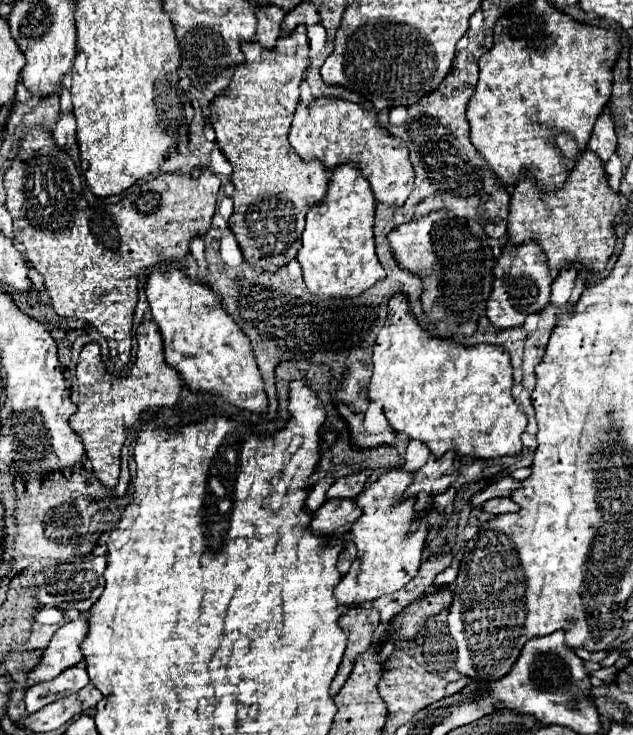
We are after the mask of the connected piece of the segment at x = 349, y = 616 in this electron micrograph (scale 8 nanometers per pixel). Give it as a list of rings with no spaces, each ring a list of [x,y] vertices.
[[[356,606],[356,608],[348,608],[348,612],[344,616],[340,616],[338,626],[344,630],[344,634],[348,634],[348,646],[346,646],[344,658],[340,662],[340,668],[332,680],[330,696],[334,696],[344,686],[346,678],[350,676],[350,672],[354,668],[356,656],[368,650],[378,624],[380,624],[380,614],[376,608]]]

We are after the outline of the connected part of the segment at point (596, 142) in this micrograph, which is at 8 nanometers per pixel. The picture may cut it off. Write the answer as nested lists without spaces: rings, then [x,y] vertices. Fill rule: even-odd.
[[[608,108],[602,112],[602,116],[594,124],[592,138],[588,142],[588,150],[596,152],[602,162],[608,162],[608,158],[616,152],[616,134],[614,134],[614,122],[610,118]]]

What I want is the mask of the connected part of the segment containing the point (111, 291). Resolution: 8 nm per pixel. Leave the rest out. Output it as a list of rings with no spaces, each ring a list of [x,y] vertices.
[[[32,130],[22,138],[20,152],[6,170],[4,186],[8,194],[6,208],[14,222],[14,240],[24,246],[26,260],[42,274],[54,310],[60,316],[90,322],[106,338],[114,370],[124,370],[130,362],[132,350],[132,318],[138,302],[138,276],[144,268],[156,268],[156,264],[180,264],[188,254],[190,240],[204,236],[210,230],[210,220],[218,204],[220,178],[210,170],[200,170],[196,178],[162,172],[150,182],[134,184],[118,196],[96,198],[84,188],[74,160],[64,152],[64,148],[54,144],[52,134]]]

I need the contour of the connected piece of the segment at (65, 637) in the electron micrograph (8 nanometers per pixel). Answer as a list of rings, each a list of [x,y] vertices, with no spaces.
[[[82,612],[78,620],[72,620],[54,632],[52,642],[42,652],[42,660],[28,674],[28,686],[52,680],[62,670],[76,666],[84,660],[80,644],[86,638],[86,632],[90,630],[88,616],[88,612]]]

